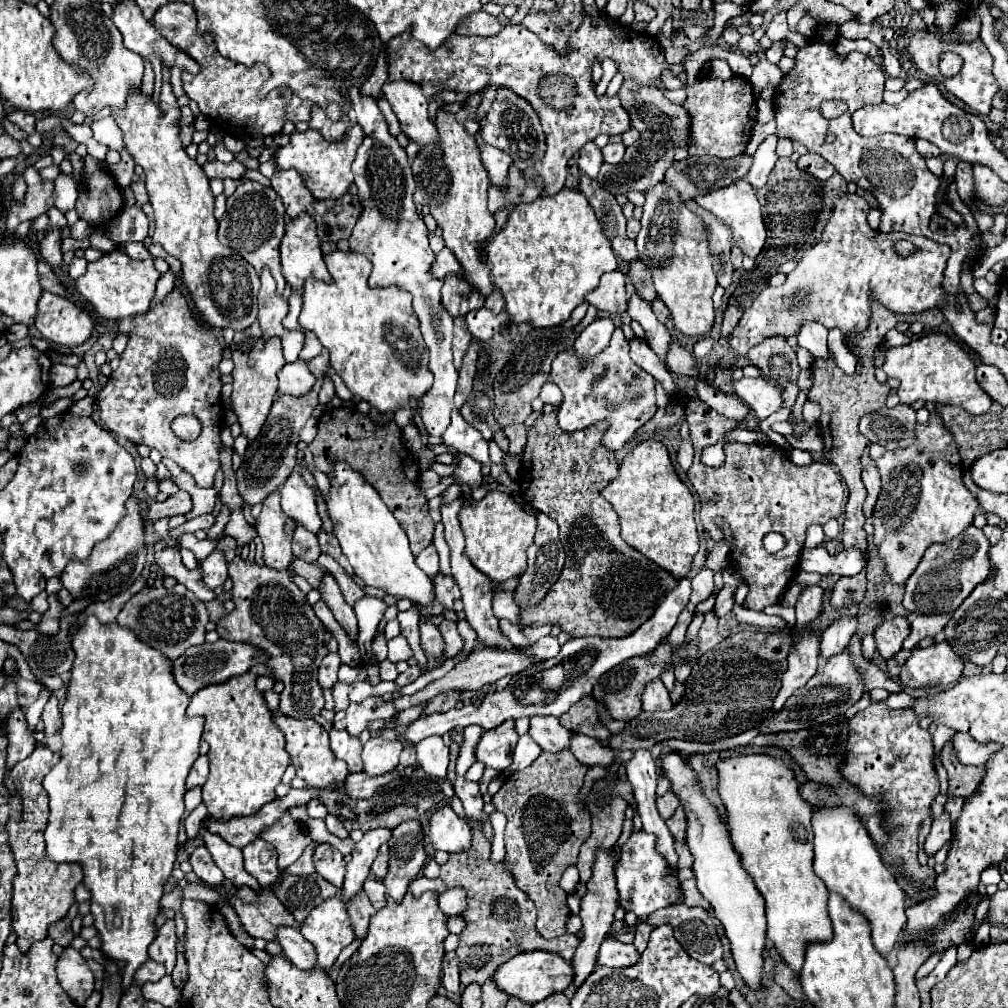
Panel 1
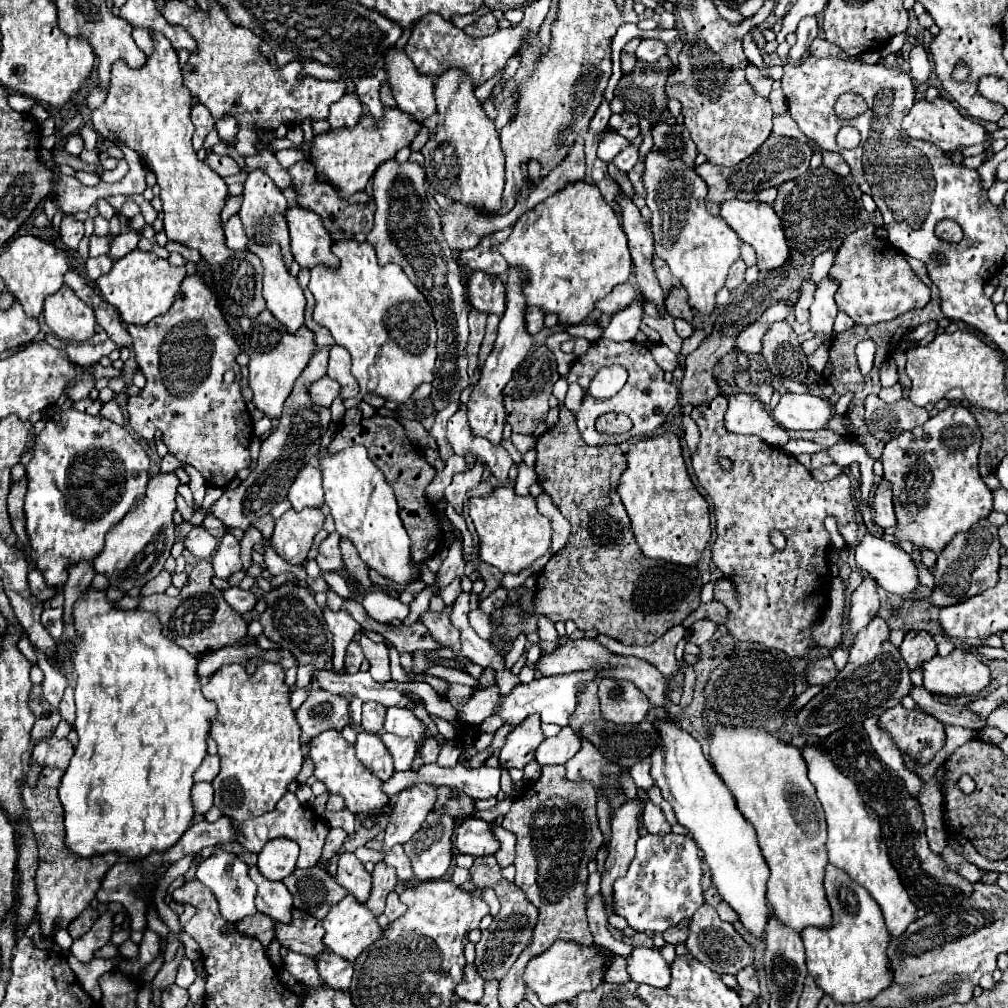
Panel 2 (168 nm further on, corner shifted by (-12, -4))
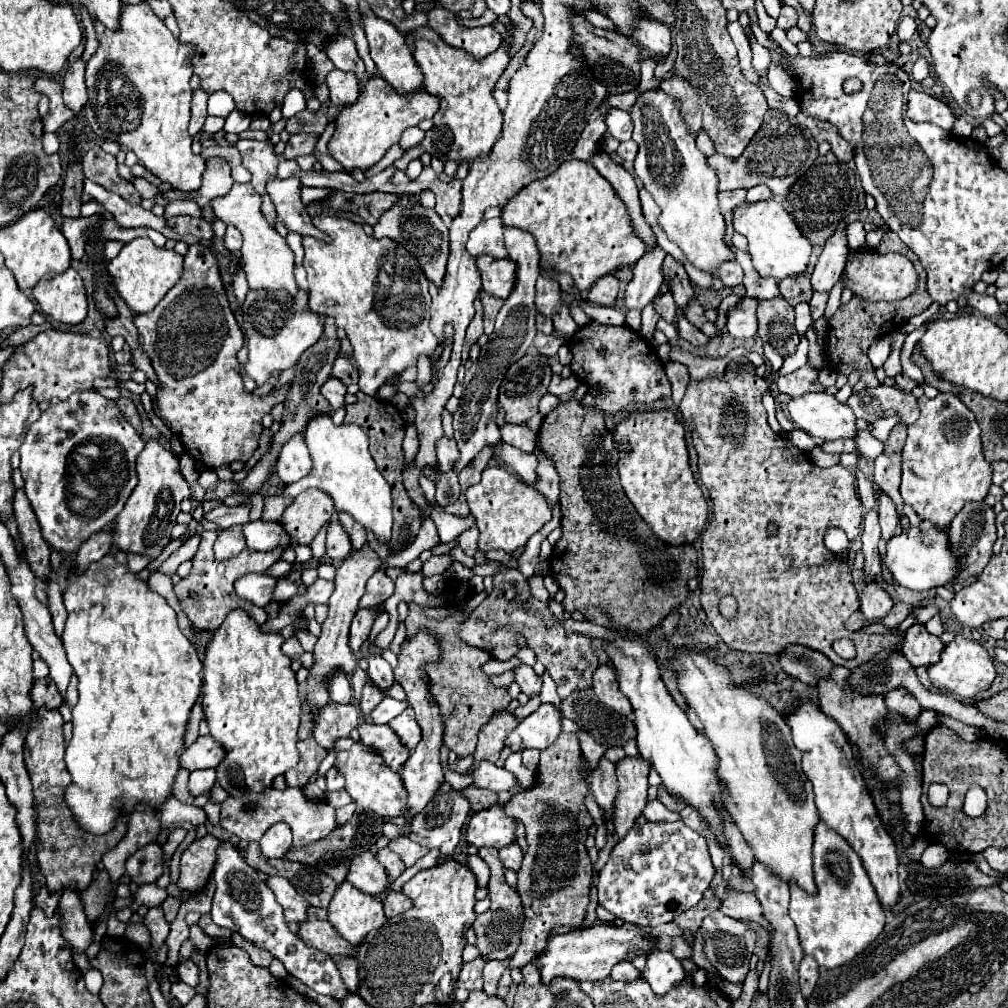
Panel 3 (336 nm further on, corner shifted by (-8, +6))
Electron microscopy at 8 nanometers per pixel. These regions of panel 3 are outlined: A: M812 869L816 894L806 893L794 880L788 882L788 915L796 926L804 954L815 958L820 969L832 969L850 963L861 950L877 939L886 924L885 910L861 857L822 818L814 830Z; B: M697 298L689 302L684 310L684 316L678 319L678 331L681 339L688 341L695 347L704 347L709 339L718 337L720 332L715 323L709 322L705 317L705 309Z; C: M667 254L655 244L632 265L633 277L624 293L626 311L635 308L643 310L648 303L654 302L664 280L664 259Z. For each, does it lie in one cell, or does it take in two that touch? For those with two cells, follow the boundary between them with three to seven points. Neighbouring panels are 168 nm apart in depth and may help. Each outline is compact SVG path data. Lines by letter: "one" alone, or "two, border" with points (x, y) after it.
A: one
B: two, border (684, 315), (697, 327), (710, 337)
C: one

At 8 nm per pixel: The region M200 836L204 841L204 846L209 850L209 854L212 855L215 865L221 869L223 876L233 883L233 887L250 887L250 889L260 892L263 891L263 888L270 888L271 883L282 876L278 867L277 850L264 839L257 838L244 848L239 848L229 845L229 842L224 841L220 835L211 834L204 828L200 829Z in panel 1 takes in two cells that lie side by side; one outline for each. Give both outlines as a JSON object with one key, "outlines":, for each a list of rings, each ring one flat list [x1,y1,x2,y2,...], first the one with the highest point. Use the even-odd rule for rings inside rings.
{"outlines":[[[204,828,200,829,200,836,215,865,221,869,223,876,233,883,233,887,250,887,256,892,263,891,257,878,245,870,242,848,229,845,220,835,211,834]],[[257,838,242,848,245,870,257,878,262,888,270,888,271,883,282,876,278,867,278,853,264,839]]]}

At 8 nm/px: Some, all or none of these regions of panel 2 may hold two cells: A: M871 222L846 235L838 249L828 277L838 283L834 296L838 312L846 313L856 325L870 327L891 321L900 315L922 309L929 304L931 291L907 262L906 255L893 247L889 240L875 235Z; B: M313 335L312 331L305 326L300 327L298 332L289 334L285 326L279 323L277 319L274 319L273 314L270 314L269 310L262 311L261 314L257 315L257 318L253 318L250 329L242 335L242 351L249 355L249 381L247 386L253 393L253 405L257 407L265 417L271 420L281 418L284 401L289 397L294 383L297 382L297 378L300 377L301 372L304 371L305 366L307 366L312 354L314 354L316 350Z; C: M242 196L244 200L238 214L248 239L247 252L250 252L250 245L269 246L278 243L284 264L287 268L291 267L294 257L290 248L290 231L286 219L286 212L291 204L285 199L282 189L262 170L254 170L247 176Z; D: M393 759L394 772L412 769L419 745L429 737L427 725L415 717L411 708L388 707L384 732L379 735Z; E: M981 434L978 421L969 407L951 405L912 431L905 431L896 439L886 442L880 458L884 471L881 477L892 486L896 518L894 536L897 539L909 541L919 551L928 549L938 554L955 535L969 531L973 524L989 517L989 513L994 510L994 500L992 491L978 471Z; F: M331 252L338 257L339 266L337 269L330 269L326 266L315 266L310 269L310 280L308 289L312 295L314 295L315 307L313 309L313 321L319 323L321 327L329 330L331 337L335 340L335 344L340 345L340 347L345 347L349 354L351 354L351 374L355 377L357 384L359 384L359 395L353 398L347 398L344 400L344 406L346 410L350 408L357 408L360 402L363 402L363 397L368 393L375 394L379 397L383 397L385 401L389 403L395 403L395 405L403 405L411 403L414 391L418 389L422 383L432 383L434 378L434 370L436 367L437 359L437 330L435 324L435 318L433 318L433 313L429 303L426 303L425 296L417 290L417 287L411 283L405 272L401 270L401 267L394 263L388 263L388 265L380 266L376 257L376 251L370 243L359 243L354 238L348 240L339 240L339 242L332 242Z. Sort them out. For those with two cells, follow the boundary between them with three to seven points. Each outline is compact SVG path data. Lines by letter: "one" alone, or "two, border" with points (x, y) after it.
A: one
B: one
C: one
D: two, border (384, 732), (392, 733), (397, 737), (409, 737), (419, 744)
E: one
F: one

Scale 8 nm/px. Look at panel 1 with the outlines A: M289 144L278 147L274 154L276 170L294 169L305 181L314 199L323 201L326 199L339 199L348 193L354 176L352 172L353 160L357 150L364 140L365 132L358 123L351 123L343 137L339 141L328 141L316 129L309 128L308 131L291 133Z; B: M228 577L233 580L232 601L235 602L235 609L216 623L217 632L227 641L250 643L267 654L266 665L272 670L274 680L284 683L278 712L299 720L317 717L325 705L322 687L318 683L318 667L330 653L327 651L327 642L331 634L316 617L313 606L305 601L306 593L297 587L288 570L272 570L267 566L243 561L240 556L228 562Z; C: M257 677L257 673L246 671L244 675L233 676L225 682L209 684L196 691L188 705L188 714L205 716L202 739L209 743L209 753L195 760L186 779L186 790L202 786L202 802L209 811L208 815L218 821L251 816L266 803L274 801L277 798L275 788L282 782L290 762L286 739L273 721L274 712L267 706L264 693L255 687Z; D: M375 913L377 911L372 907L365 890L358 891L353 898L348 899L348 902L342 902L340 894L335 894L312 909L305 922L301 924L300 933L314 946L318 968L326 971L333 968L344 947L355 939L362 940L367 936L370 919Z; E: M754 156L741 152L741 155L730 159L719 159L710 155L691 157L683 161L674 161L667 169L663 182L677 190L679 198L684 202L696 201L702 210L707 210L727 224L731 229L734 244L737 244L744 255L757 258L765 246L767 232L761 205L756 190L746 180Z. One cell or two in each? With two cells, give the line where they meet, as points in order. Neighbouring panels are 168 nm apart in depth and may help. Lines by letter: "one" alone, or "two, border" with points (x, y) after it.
A: one
B: one
C: two, border (206, 754), (209, 769), (202, 786)
D: two, border (346, 902), (349, 920), (356, 938)
E: two, border (745, 179), (737, 179), (726, 186), (702, 193), (694, 200)

